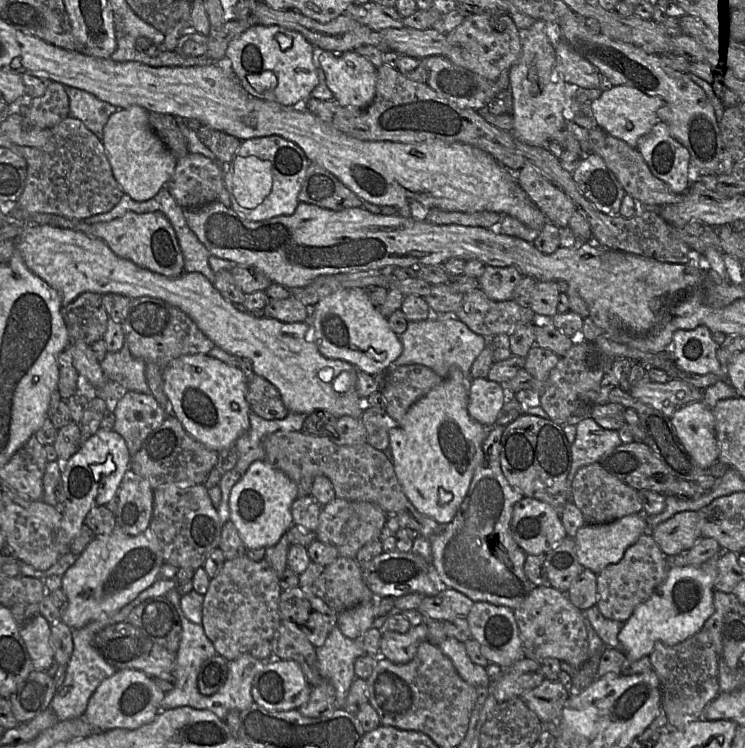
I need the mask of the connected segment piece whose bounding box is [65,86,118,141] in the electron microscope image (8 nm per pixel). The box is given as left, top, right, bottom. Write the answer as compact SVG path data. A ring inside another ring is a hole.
M65 86L70 104L70 116L80 120L96 137L103 139L103 129L118 108L84 90Z

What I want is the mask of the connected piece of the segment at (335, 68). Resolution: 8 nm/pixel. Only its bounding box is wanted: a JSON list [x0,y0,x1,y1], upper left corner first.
[317,51,377,108]

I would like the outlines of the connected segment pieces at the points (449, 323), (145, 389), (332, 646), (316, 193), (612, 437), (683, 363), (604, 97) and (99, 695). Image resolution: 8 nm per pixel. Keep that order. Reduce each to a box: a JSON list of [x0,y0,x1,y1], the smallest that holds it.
[[393,315,488,380],[100,336,151,393],[316,626,366,708],[298,162,363,211],[566,417,622,501],[670,325,727,379],[589,85,664,147],[84,669,165,732]]

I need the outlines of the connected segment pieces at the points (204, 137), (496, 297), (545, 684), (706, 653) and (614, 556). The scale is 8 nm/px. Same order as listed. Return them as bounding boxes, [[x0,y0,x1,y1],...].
[[182,118,241,164],[478,266,522,301],[521,680,571,725],[649,630,720,728],[574,514,648,574]]

